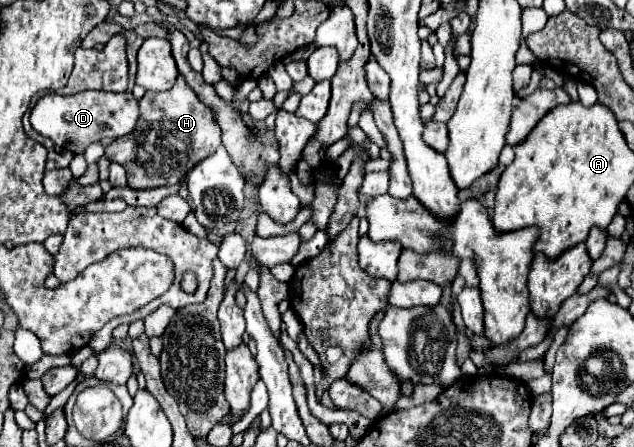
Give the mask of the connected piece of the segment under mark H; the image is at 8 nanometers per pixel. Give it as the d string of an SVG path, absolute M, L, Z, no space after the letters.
M178 75L172 89L164 93L146 91L140 101L140 117L134 131L112 141L104 155L126 169L128 187L152 189L176 185L188 171L192 171L192 167L196 167L196 163L214 155L220 145L220 127L216 127L212 113L196 99L196 93Z

